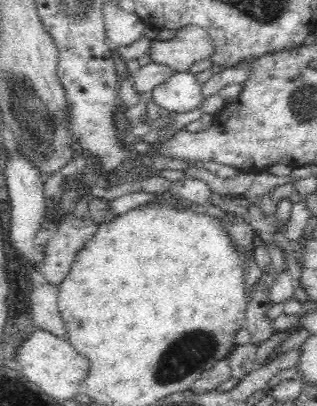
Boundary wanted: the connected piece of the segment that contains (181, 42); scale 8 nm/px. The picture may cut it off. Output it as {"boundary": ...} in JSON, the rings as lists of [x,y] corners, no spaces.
{"boundary":[[[190,25],[180,30],[176,30],[176,37],[170,41],[152,40],[150,51],[145,56],[145,60],[172,67],[176,72],[188,71],[190,66],[200,60],[208,60],[215,51],[214,41],[206,31],[199,26]]]}

